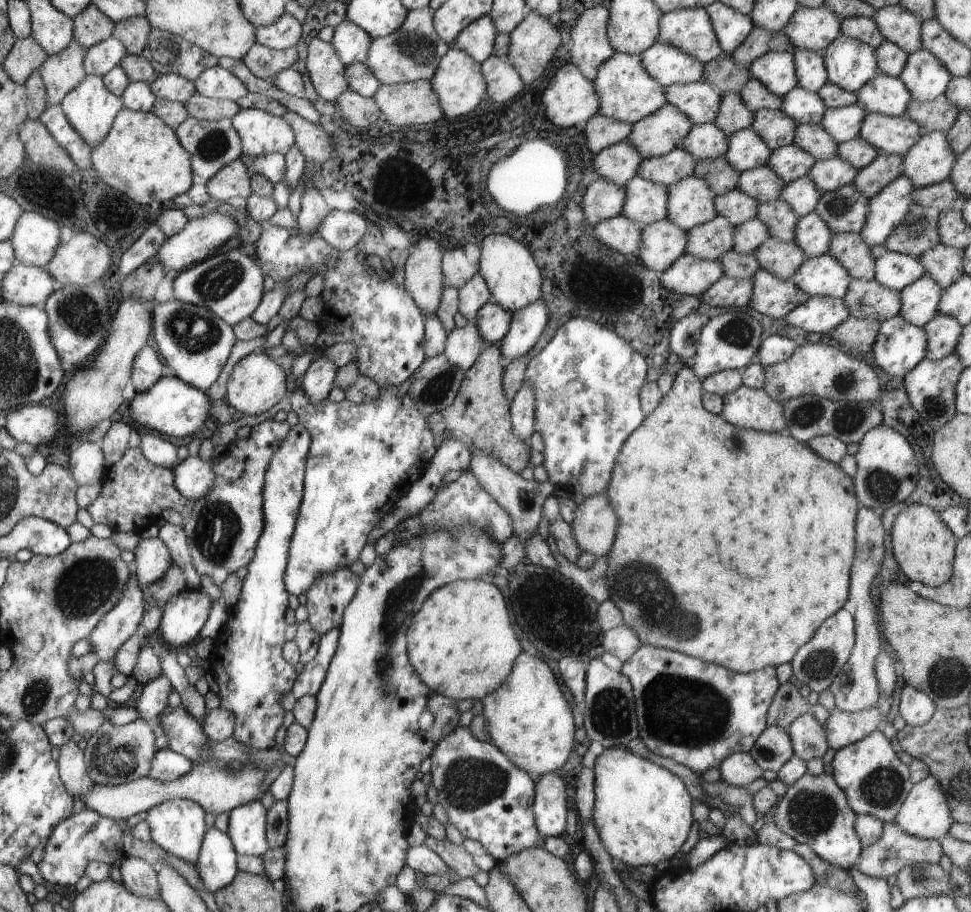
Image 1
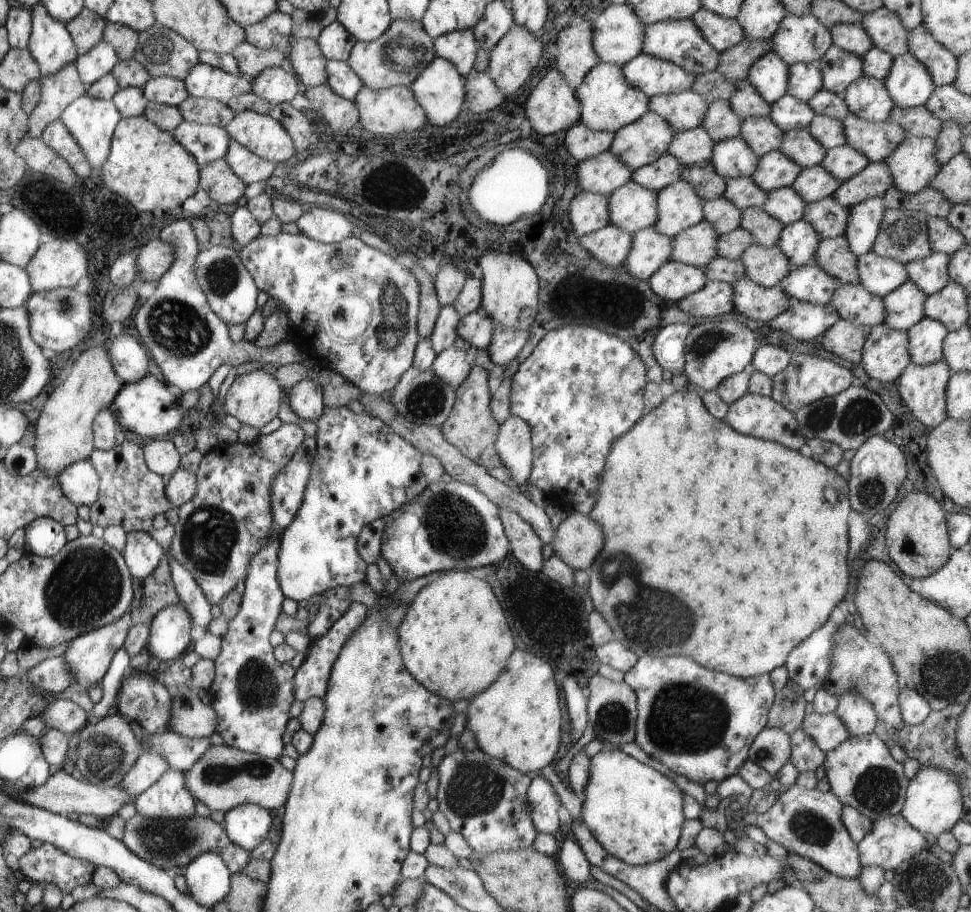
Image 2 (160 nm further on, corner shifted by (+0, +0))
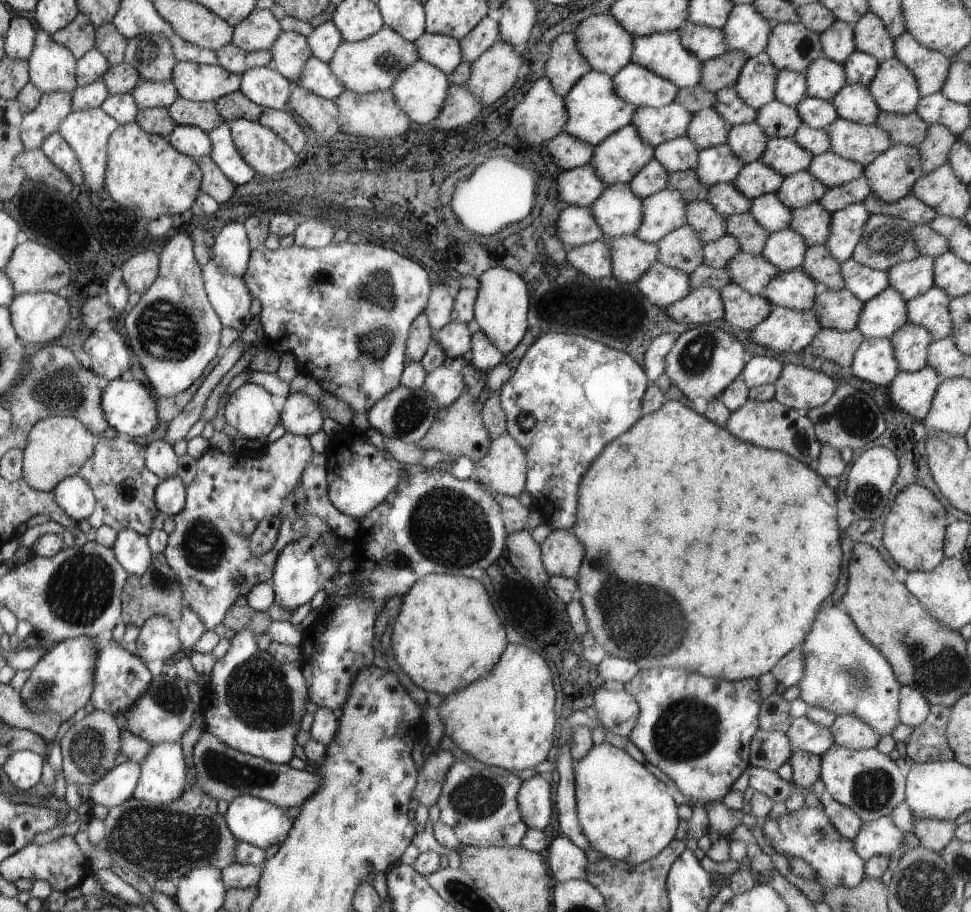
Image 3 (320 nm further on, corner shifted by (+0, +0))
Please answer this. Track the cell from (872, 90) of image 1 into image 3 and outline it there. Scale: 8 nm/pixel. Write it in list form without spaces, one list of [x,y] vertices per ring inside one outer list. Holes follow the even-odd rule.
[[[846,84],[830,100],[841,119],[863,125],[874,125],[881,113],[868,87]]]

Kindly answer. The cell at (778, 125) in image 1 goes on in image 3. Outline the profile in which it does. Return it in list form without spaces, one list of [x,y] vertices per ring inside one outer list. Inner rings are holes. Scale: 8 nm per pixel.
[[[752,121],[731,127],[725,144],[745,165],[762,156],[768,139],[756,121]]]

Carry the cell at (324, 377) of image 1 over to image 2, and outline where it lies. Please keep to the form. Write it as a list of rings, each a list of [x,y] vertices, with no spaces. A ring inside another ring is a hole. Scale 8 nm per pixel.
[[[310,379],[301,380],[290,387],[288,405],[285,406],[287,414],[298,416],[306,422],[316,422],[325,409],[321,386]]]

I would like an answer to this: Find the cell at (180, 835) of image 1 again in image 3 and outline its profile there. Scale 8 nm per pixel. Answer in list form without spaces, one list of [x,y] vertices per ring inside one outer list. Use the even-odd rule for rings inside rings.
[[[179,742],[153,744],[140,763],[139,776],[133,797],[150,804],[166,804],[176,800],[185,789],[188,770]]]

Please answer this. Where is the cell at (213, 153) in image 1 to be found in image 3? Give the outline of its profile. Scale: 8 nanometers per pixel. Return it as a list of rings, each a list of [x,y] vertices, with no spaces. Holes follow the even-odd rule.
[[[177,125],[166,138],[176,150],[190,158],[199,159],[212,153],[213,145],[209,133],[198,127]]]

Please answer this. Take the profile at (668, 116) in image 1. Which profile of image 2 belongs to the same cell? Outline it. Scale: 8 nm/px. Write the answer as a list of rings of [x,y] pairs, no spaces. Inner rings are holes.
[[[646,111],[644,117],[614,133],[609,151],[634,172],[666,153],[675,134],[665,119]]]

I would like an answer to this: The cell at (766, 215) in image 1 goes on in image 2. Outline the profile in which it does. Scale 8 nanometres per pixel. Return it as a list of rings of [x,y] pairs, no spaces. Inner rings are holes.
[[[761,207],[744,209],[739,227],[749,232],[754,242],[763,247],[774,246],[778,242],[779,232],[784,228],[781,222],[764,213]]]

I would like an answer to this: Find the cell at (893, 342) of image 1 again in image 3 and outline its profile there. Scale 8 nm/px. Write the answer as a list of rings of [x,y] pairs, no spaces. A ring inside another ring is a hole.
[[[864,339],[850,365],[852,376],[874,386],[888,386],[898,371],[890,339]]]

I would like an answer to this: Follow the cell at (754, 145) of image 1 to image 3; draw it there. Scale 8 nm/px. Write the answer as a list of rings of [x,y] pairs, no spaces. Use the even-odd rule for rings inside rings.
[[[724,144],[699,150],[698,166],[694,172],[703,185],[711,187],[720,183],[733,183],[743,166],[736,154]]]

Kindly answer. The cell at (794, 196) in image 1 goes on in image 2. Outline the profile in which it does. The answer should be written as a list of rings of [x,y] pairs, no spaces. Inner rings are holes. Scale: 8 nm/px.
[[[784,187],[767,192],[766,202],[761,209],[785,227],[801,220],[806,204],[792,187]]]

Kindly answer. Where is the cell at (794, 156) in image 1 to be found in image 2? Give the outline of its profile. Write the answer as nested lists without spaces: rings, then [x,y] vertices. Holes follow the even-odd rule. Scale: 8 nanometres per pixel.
[[[779,150],[770,151],[759,158],[756,170],[750,178],[758,188],[770,192],[774,189],[790,187],[802,169]]]

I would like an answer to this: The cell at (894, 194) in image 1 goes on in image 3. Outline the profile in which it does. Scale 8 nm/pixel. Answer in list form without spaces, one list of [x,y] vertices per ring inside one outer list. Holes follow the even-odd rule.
[[[862,203],[844,207],[831,214],[830,234],[827,236],[825,247],[834,260],[841,263],[851,258],[870,215]]]

